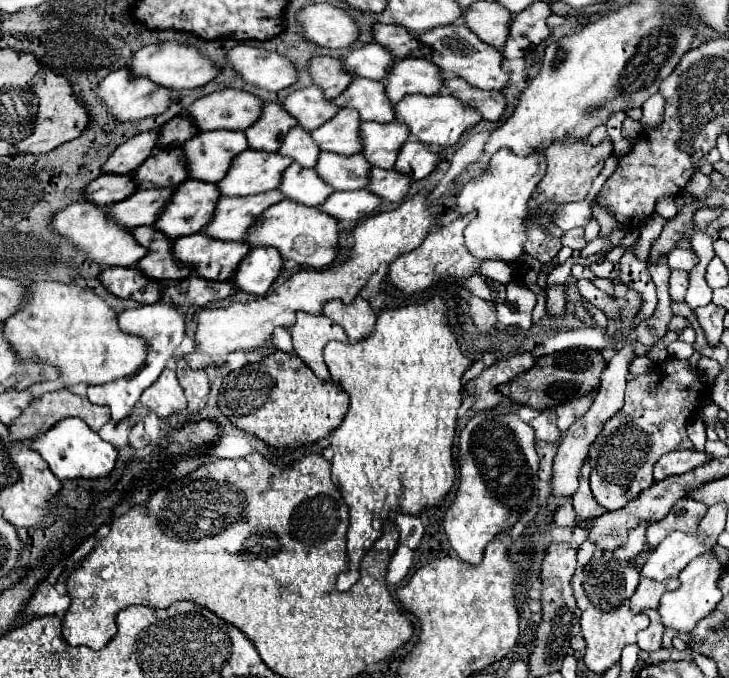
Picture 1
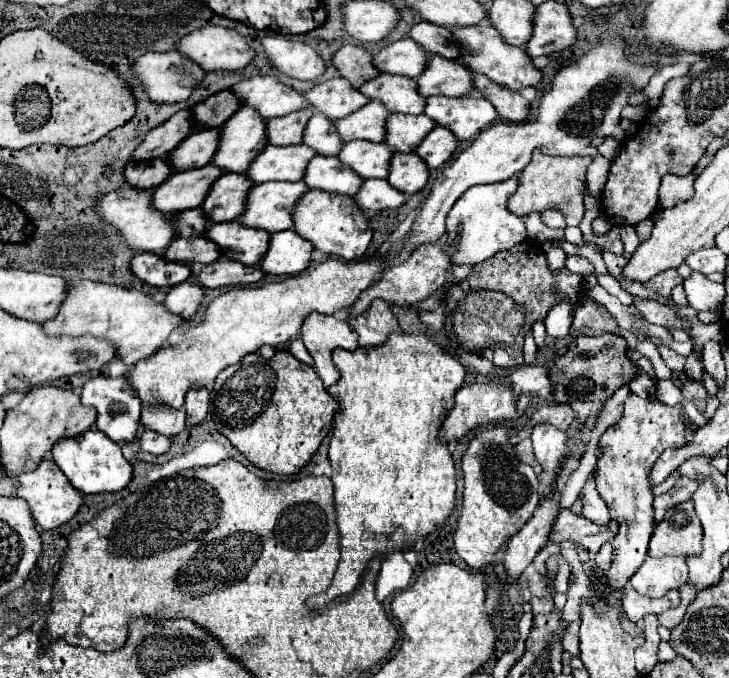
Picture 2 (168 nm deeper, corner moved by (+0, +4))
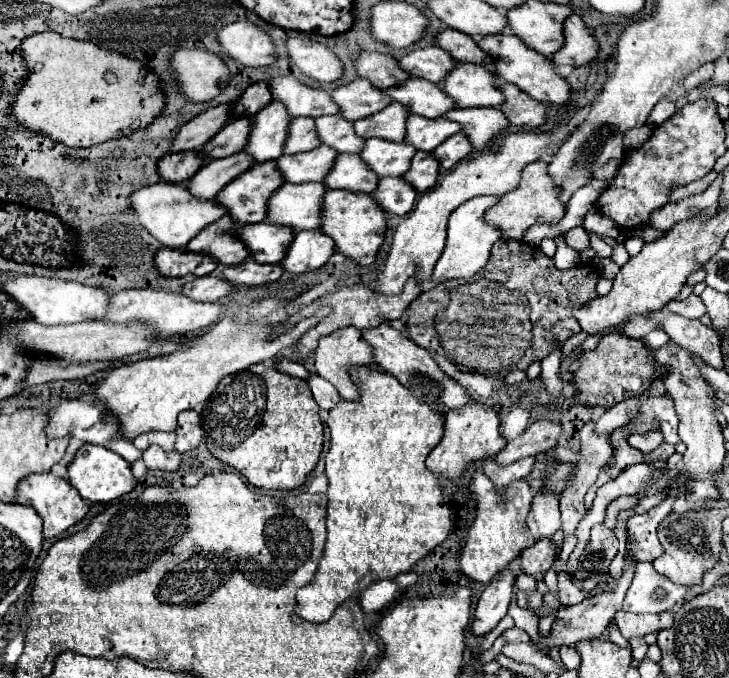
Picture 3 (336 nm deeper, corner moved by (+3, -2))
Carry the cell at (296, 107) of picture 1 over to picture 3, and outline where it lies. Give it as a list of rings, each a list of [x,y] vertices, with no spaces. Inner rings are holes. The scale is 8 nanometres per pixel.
[[[356,78],[350,84],[338,86],[330,96],[348,122],[356,122],[360,118],[376,114],[392,102],[364,78]]]

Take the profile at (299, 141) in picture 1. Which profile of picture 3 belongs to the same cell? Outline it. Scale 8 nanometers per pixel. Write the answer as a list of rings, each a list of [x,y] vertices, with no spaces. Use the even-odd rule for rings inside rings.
[[[340,114],[316,118],[316,132],[322,144],[334,148],[338,154],[358,154],[364,140],[354,134],[352,122],[344,120]]]

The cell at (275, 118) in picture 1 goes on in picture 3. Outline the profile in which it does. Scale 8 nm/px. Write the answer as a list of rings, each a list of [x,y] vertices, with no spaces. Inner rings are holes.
[[[292,118],[288,126],[288,138],[284,144],[284,154],[308,152],[316,146],[320,146],[320,140],[316,136],[314,118]]]

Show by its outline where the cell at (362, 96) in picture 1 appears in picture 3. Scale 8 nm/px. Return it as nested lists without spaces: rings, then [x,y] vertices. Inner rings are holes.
[[[408,78],[404,84],[396,84],[384,90],[394,102],[408,108],[408,112],[424,118],[440,118],[444,112],[456,108],[452,100],[434,84],[422,78]]]

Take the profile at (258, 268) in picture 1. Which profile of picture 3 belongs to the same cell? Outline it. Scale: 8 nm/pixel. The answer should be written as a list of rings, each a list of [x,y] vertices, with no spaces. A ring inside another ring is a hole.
[[[318,230],[296,232],[280,266],[290,274],[312,272],[322,264],[326,264],[326,260],[332,254],[334,254],[334,242],[326,234]]]

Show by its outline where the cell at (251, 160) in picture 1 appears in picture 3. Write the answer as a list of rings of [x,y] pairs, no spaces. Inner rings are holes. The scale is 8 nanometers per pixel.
[[[320,144],[318,148],[314,148],[310,152],[280,156],[276,160],[276,168],[278,168],[280,176],[292,184],[320,182],[326,176],[328,168],[332,166],[334,158],[336,158],[336,150]]]

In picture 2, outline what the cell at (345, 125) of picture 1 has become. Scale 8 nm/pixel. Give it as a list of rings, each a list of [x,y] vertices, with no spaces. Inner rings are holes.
[[[373,100],[355,114],[337,120],[335,126],[339,130],[339,136],[345,142],[351,140],[371,140],[371,142],[383,142],[387,136],[387,118],[391,112],[383,106],[383,102]]]

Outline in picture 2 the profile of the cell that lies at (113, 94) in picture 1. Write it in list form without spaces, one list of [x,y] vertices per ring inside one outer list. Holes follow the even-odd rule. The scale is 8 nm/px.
[[[169,50],[169,52],[147,52],[139,62],[135,62],[133,72],[141,78],[145,84],[151,100],[159,104],[175,104],[181,100],[187,100],[193,90],[199,86],[199,82],[205,78],[203,68],[193,62],[189,56],[181,54],[179,50]]]

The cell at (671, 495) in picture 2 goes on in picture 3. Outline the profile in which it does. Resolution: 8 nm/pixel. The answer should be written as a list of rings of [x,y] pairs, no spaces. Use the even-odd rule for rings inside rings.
[[[668,496],[662,504],[654,506],[652,510],[644,514],[634,514],[628,518],[628,532],[634,536],[634,546],[632,546],[632,558],[638,562],[652,562],[660,556],[662,544],[656,536],[658,524],[672,512],[672,506],[678,496]]]

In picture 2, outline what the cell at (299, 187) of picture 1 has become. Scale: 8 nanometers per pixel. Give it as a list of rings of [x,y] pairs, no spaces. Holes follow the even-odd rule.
[[[315,156],[307,166],[303,182],[307,182],[309,188],[355,196],[363,184],[363,178],[345,166],[337,156]]]

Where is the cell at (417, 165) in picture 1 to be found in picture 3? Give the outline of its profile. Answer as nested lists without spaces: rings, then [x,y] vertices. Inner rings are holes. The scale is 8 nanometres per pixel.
[[[458,132],[458,134],[450,136],[448,140],[444,140],[440,146],[436,146],[432,156],[438,160],[438,164],[444,170],[450,170],[452,166],[456,166],[456,162],[466,158],[470,152],[472,152],[472,146],[470,146],[468,138],[462,132]]]

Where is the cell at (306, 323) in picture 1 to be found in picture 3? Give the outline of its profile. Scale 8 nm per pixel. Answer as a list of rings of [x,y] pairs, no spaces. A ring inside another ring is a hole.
[[[340,328],[328,336],[322,336],[314,352],[316,372],[328,380],[344,400],[358,400],[358,388],[350,382],[350,364],[374,364],[372,348],[364,342],[360,330]]]

